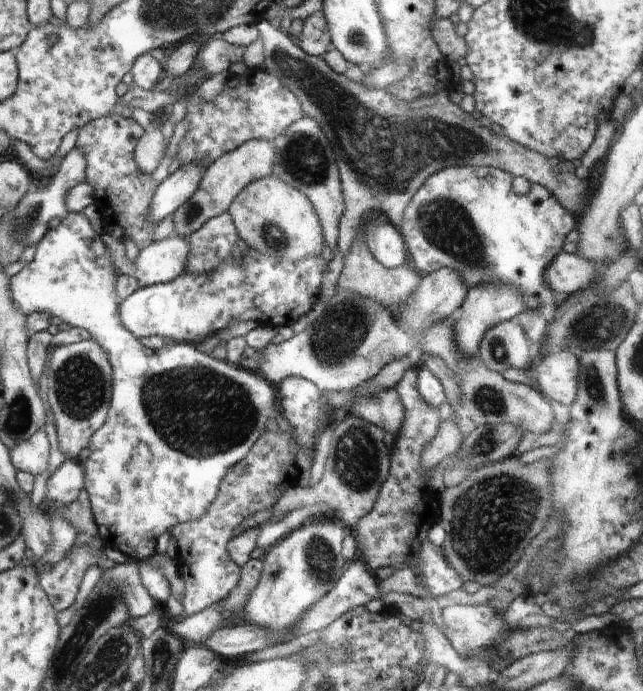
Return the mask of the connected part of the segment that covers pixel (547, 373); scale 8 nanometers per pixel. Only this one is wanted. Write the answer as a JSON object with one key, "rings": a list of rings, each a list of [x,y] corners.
{"rings":[[[558,352],[544,356],[533,371],[540,388],[544,388],[552,400],[572,405],[576,399],[576,378],[578,378],[578,358],[568,352]]]}

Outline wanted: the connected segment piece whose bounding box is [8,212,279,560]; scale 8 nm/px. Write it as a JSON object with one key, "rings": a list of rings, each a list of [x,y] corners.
{"rings":[[[68,212],[68,216],[56,227],[48,229],[44,237],[36,245],[36,254],[30,263],[24,264],[24,268],[10,276],[8,284],[10,284],[10,292],[12,292],[12,300],[14,304],[26,315],[38,312],[46,312],[51,317],[62,319],[63,326],[67,328],[78,327],[87,330],[94,342],[100,344],[100,348],[106,352],[110,368],[112,368],[112,396],[110,396],[110,408],[106,412],[106,422],[102,424],[94,432],[94,436],[90,438],[90,444],[79,460],[82,468],[84,468],[84,489],[89,495],[90,510],[92,512],[98,537],[103,541],[104,546],[113,547],[120,550],[124,555],[135,560],[147,560],[153,558],[157,551],[156,539],[160,534],[169,532],[176,524],[180,522],[188,523],[188,520],[200,520],[208,506],[212,504],[222,478],[230,472],[230,470],[242,461],[252,450],[252,446],[260,439],[266,428],[268,419],[277,414],[278,408],[278,393],[276,387],[270,385],[270,382],[254,370],[246,370],[241,365],[232,365],[226,361],[220,361],[211,357],[204,352],[200,352],[192,343],[175,343],[172,346],[166,345],[158,350],[149,350],[142,346],[139,340],[134,337],[119,321],[118,308],[120,299],[117,296],[116,283],[120,276],[114,264],[114,254],[110,250],[110,246],[104,244],[101,234],[94,231],[90,221],[83,212]]]}

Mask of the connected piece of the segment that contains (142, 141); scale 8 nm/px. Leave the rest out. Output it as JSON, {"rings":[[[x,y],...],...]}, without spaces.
{"rings":[[[158,117],[155,123],[146,128],[134,148],[134,162],[138,164],[138,170],[144,174],[152,175],[165,157],[167,142],[160,130],[162,120],[162,117]]]}

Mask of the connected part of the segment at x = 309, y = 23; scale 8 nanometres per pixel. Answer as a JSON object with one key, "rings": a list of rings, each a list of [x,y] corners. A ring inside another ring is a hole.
{"rings":[[[321,12],[312,14],[304,20],[304,29],[296,41],[304,53],[320,58],[325,57],[332,47],[328,26]]]}

